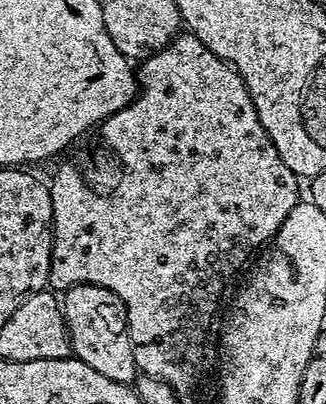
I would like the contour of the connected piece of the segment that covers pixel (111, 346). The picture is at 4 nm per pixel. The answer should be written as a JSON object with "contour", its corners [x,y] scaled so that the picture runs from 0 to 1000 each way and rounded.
{"contour":[[[245,703],[199,720],[187,750],[202,809],[215,822],[224,884],[270,901],[270,911],[294,911],[294,921],[307,921],[307,931],[331,931],[331,941],[408,948],[429,918],[387,809],[387,755],[374,750],[368,733],[294,703]]]}

